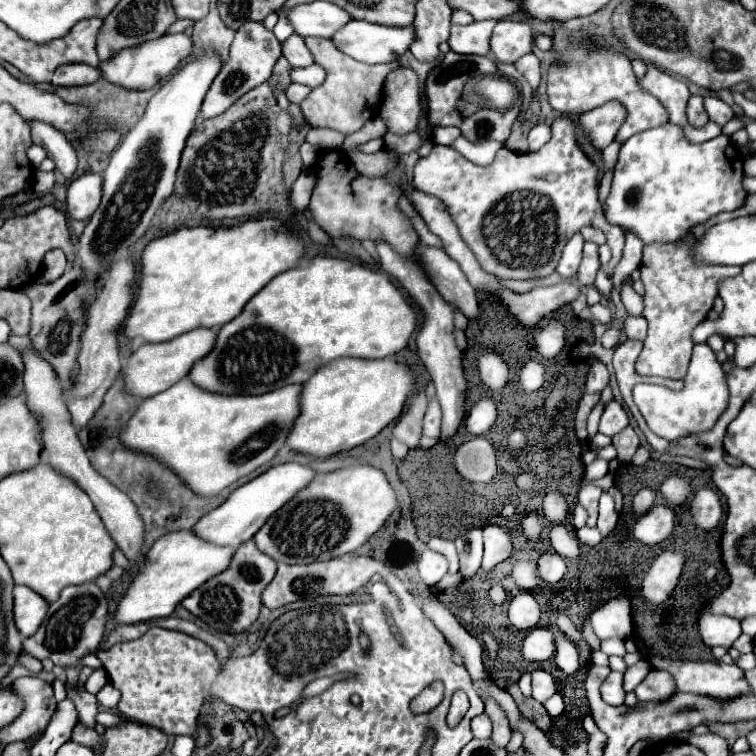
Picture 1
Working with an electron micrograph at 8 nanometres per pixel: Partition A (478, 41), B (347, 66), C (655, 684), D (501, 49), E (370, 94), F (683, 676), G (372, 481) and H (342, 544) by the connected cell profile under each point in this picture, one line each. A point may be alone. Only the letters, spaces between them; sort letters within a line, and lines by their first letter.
A
B E
C
D
F
G H

